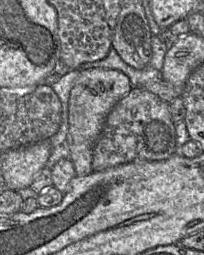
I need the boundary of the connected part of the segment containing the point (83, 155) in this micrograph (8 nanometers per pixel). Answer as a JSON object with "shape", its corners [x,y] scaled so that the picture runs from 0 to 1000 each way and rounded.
{"shape":[[[451,267],[387,286],[338,373],[333,525],[338,627],[377,694],[456,678],[451,620],[466,565],[554,420],[642,353],[632,306],[574,275]]]}

